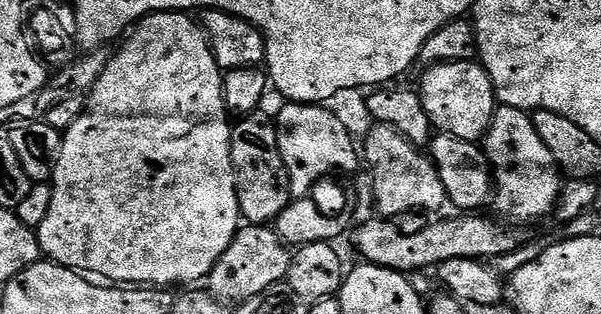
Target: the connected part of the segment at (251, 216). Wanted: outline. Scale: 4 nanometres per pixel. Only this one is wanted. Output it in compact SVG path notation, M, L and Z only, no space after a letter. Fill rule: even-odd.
M254 114L241 119L232 125L233 137L231 138L231 162L237 183L237 197L242 221L253 226L269 226L283 214L283 210L291 203L289 195L289 175L287 166L283 162L283 154L279 154L277 141L277 126L272 119L269 120L262 114Z

